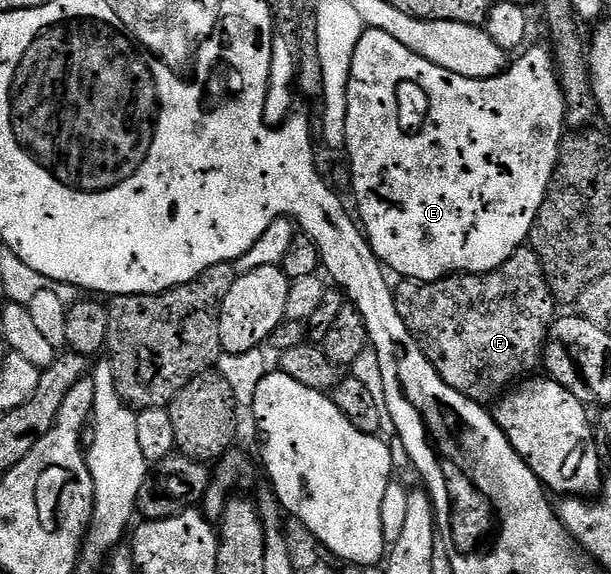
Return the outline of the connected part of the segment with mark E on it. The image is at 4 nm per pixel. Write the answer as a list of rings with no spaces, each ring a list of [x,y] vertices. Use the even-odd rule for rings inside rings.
[[[365,29],[362,40],[358,40],[358,48],[354,48],[354,60],[350,64],[344,150],[346,155],[348,154],[348,166],[352,169],[352,190],[356,193],[356,206],[360,209],[358,218],[362,229],[372,245],[373,252],[393,275],[400,274],[396,276],[401,279],[413,278],[419,282],[433,282],[450,274],[485,274],[498,269],[529,241],[532,225],[542,208],[544,197],[548,195],[548,185],[552,182],[552,173],[556,171],[560,159],[560,143],[564,141],[568,117],[568,105],[564,103],[564,87],[553,51],[548,51],[544,46],[530,46],[503,74],[496,74],[493,78],[467,78],[458,76],[458,72],[438,68],[438,64],[410,52],[406,44],[398,44],[394,36],[381,30]],[[404,86],[413,86],[414,89],[420,90],[421,96],[424,97],[424,119],[421,120],[420,126],[411,126],[408,123],[412,118],[412,102],[408,98],[400,102],[400,93],[403,92]]]

